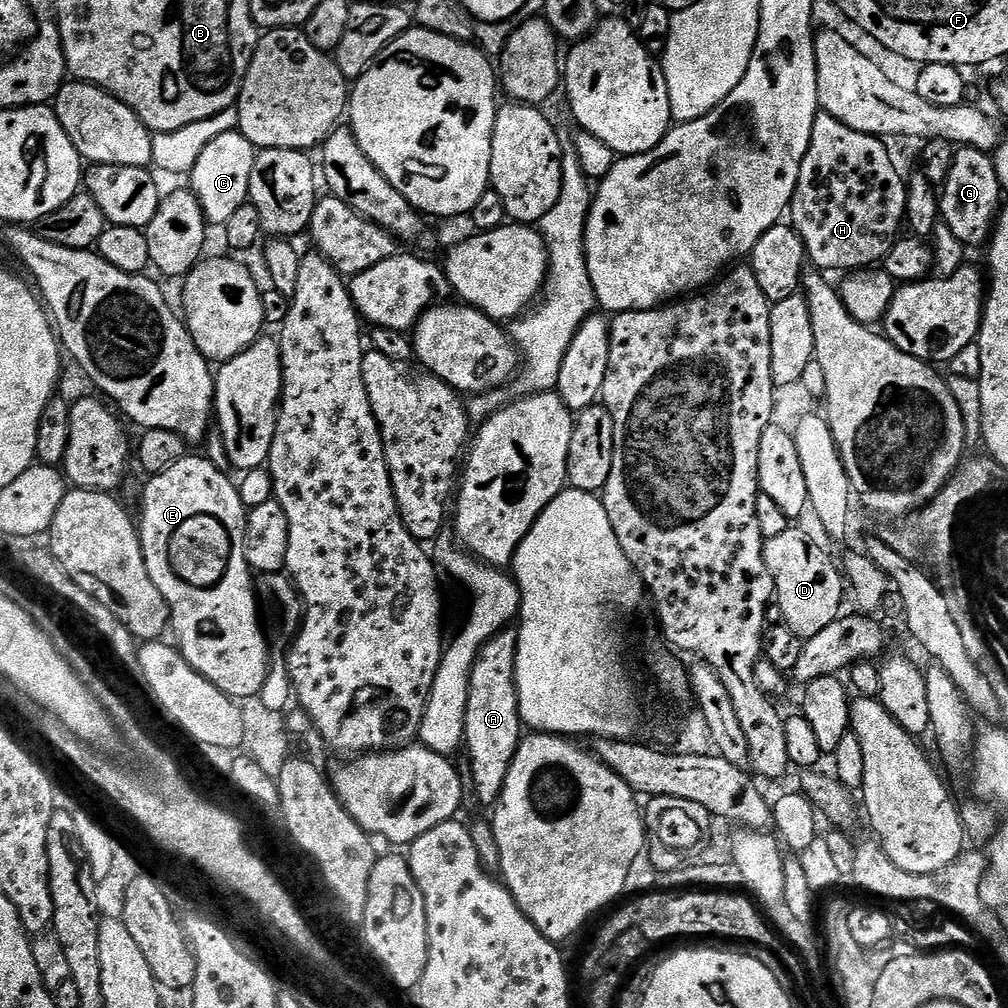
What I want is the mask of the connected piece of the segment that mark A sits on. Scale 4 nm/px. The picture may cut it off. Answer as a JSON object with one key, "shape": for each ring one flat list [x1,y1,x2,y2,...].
{"shape":[[505,626,481,646,470,674,470,690,464,719,466,764,471,768,478,795,484,806,495,805,502,794,510,762,522,739,522,721,516,689,516,634]]}

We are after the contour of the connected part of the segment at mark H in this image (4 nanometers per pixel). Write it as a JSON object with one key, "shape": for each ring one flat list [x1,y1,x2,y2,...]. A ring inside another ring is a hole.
{"shape":[[823,111,814,118,810,146,800,163,798,186,792,195,790,227,802,238,807,259,813,260,817,269,848,274,879,265,901,235,900,224,902,228,908,211,908,186,884,144,881,137,850,130]]}

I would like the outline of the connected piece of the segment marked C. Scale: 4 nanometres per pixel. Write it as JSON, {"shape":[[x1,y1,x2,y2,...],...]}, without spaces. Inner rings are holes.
{"shape":[[238,130,218,134,214,142,209,142,206,150,194,162,190,173,190,190,198,198,204,211,204,218,211,224,225,224,230,222,241,206,249,203,250,173,254,170,257,149]]}

